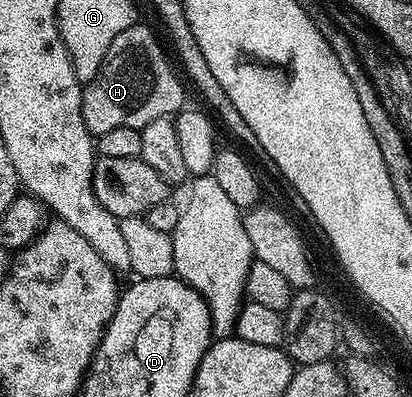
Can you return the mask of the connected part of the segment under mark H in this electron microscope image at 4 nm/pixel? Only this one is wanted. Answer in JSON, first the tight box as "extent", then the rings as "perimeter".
{"extent":[81,22,185,138],"perimeter":[[[136,22],[121,30],[121,34],[113,38],[113,46],[109,46],[109,54],[105,54],[101,62],[101,70],[97,70],[92,80],[86,81],[83,90],[81,114],[92,137],[97,138],[108,130],[117,130],[117,126],[141,130],[157,118],[174,117],[184,107],[185,101],[184,81],[176,65],[172,64],[167,61],[149,25]]]}

